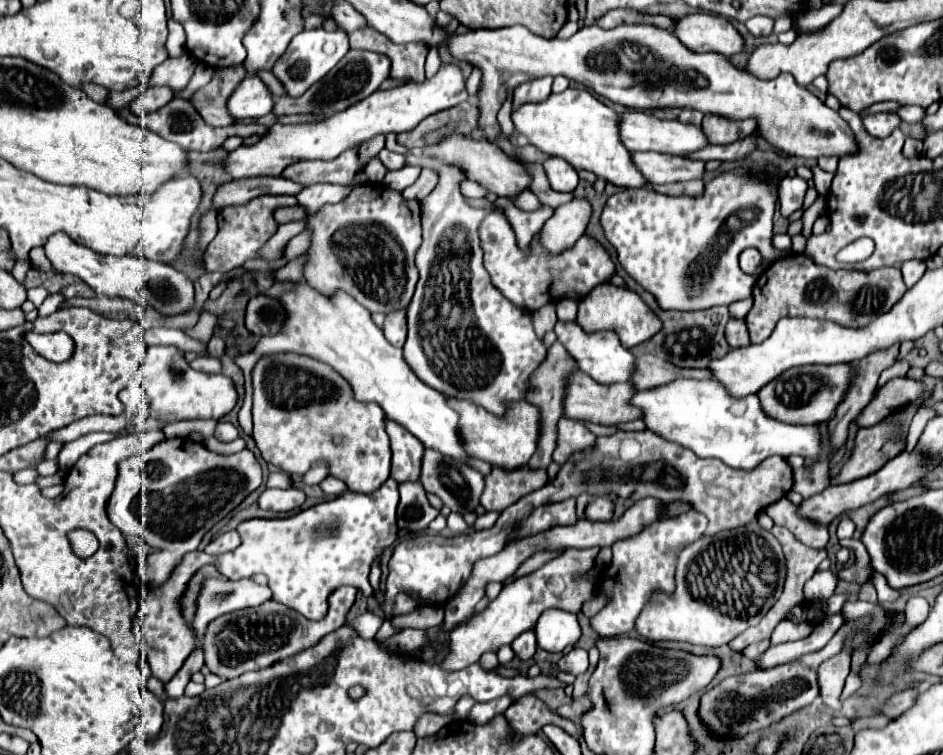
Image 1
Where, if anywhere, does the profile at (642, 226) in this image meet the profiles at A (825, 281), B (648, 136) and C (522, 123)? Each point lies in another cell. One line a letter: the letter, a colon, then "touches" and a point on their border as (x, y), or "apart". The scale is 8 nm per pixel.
A: touches (780, 257)
B: apart
C: touches (634, 187)

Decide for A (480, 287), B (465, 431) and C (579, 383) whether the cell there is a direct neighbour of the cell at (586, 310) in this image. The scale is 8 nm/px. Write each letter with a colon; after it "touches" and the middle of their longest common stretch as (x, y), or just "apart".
A: apart
B: apart
C: apart

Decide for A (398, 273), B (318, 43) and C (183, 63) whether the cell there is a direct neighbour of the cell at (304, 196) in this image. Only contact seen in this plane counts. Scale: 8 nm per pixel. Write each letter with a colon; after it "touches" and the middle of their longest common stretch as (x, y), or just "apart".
A: touches (333, 202)
B: apart
C: apart

